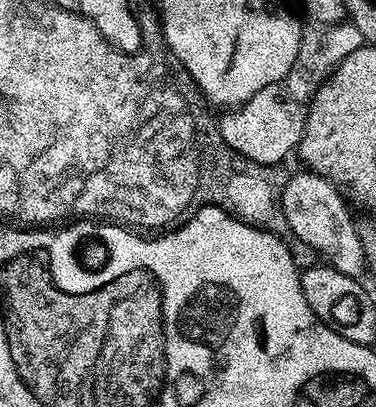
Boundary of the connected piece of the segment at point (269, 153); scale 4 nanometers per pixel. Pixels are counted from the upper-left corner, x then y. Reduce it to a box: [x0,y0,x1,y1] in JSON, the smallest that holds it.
[218,85,306,166]

